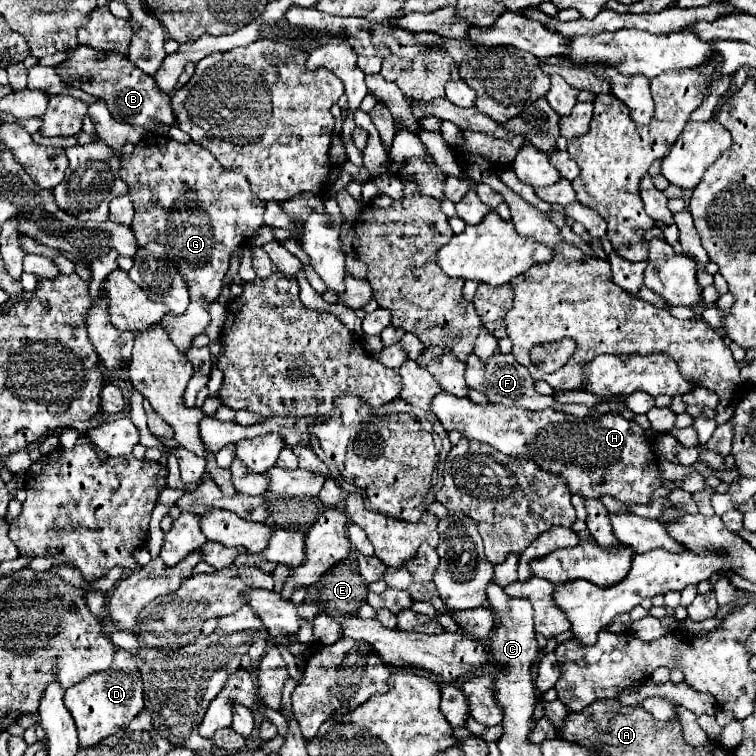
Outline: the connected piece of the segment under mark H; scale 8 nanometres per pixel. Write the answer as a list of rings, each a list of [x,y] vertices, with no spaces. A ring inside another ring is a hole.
[[[440,392],[434,396],[430,410],[438,416],[446,432],[460,432],[468,440],[478,440],[494,446],[498,452],[510,456],[510,458],[530,458],[534,460],[542,470],[548,470],[564,480],[570,494],[580,494],[582,500],[594,500],[602,496],[612,496],[620,502],[628,504],[650,504],[652,494],[664,486],[660,480],[656,454],[652,450],[650,440],[646,438],[644,430],[634,422],[626,420],[620,414],[602,414],[598,416],[586,416],[584,420],[574,420],[574,416],[564,412],[554,412],[552,408],[530,412],[522,408],[506,408],[502,404],[476,404],[468,396],[458,398],[454,394]]]

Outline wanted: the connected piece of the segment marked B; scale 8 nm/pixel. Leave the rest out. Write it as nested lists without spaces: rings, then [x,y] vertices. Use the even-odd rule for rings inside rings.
[[[78,46],[68,50],[68,58],[54,66],[56,74],[62,82],[66,82],[72,88],[80,88],[86,94],[92,94],[96,98],[104,98],[110,106],[112,116],[118,120],[126,120],[128,124],[136,124],[142,128],[152,128],[158,122],[174,124],[174,114],[170,108],[170,96],[158,90],[152,76],[146,76],[144,72],[138,72],[134,64],[126,56],[118,56],[118,52],[104,52],[88,46]],[[80,78],[90,78],[88,82],[82,82]]]

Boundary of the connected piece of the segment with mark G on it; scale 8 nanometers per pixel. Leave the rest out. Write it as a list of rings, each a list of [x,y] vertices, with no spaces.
[[[150,134],[140,144],[136,144],[132,154],[124,154],[120,160],[122,160],[120,176],[128,184],[128,196],[136,210],[130,226],[138,240],[138,246],[144,246],[148,242],[162,244],[168,258],[174,262],[174,266],[178,268],[178,272],[182,274],[184,282],[190,288],[192,302],[186,308],[184,316],[166,314],[160,322],[168,330],[174,344],[182,348],[182,352],[186,352],[190,348],[192,338],[202,334],[204,328],[210,324],[210,314],[206,314],[204,304],[198,300],[206,298],[214,302],[220,296],[222,278],[228,272],[232,254],[240,248],[240,242],[244,244],[246,240],[250,240],[264,224],[266,202],[258,200],[254,192],[250,192],[250,184],[242,174],[222,168],[218,160],[210,152],[206,152],[206,148],[194,142],[180,144],[168,136]]]

